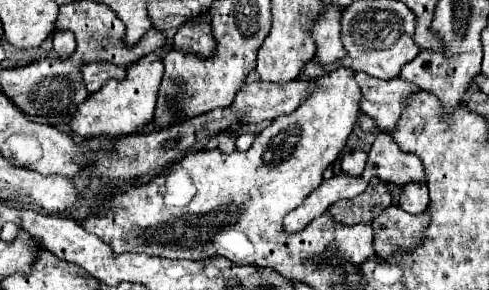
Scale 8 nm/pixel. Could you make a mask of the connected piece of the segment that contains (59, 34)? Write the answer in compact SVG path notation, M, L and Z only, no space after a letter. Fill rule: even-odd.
M55 31L53 35L53 53L57 57L71 57L75 51L75 41L67 31Z

